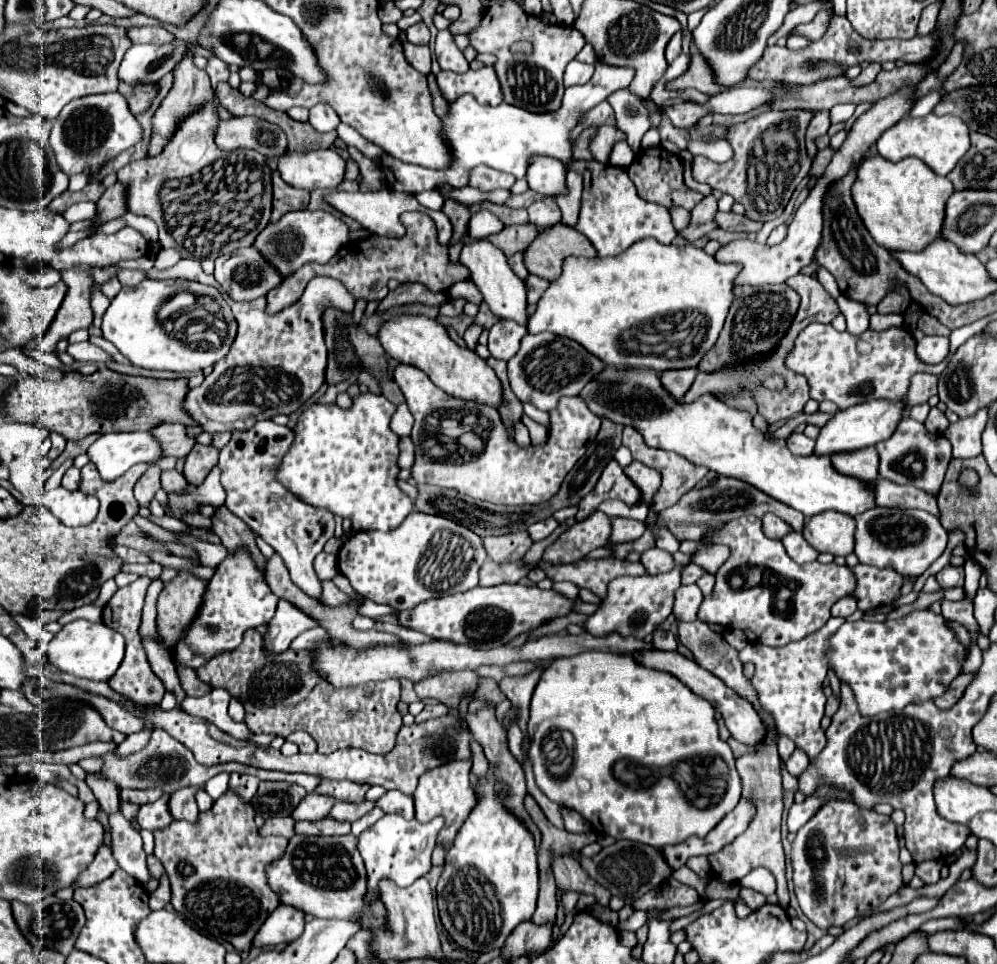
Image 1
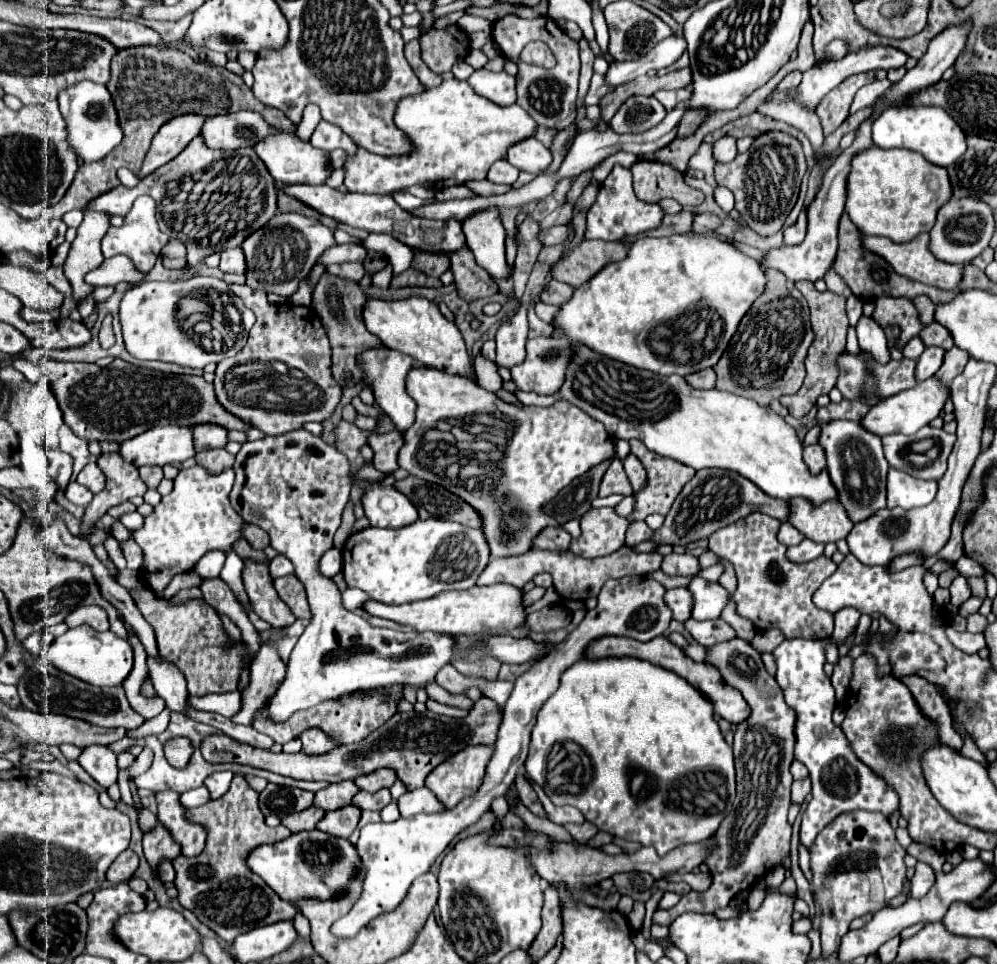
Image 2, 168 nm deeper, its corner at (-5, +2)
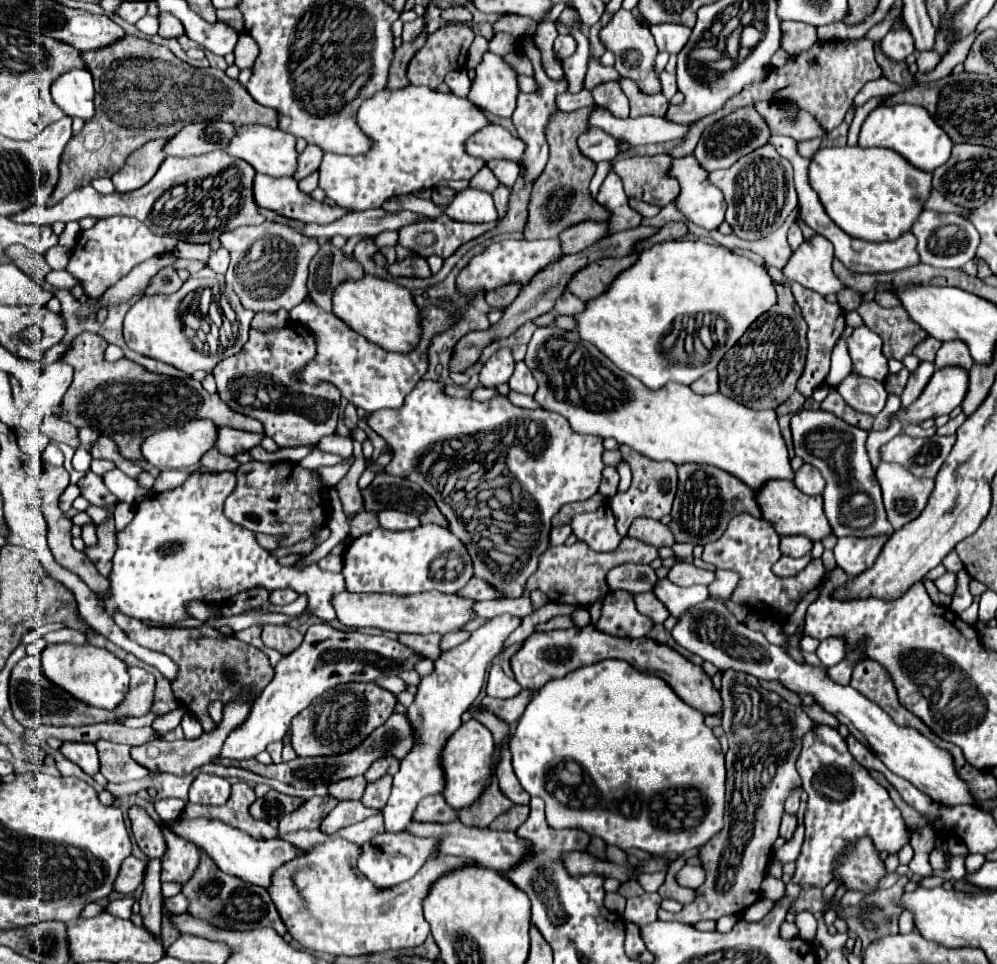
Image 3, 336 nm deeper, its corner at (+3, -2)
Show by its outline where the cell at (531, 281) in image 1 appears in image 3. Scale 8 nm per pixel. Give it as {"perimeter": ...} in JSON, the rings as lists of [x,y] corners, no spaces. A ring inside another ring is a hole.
{"perimeter":[[[564,292],[560,298],[558,298],[558,304],[554,306],[554,310],[558,312],[558,314],[568,314],[568,316],[576,316],[576,314],[580,314],[580,312],[584,312],[586,310],[586,304],[582,302],[582,300],[578,300],[572,292]]]}

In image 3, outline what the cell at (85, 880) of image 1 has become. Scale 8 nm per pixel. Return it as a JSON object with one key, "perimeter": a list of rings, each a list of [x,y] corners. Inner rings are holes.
{"perimeter":[[[128,856],[120,868],[118,882],[114,882],[114,890],[120,894],[134,892],[142,884],[144,872],[146,872],[146,860],[138,860],[134,856]]]}

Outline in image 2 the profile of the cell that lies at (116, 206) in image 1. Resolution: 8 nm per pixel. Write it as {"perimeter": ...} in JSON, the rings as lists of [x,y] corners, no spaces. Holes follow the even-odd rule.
{"perimeter":[[[96,210],[84,212],[84,220],[78,226],[78,236],[72,242],[72,248],[64,262],[64,274],[70,280],[72,298],[76,304],[92,296],[94,292],[94,286],[86,284],[84,276],[102,264],[104,256],[100,252],[100,240],[108,232],[108,228],[110,228],[110,214]]]}

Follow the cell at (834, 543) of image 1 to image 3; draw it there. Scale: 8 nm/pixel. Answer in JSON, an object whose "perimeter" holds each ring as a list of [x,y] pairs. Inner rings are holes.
{"perimeter":[[[768,480],[756,492],[756,500],[758,500],[758,506],[760,506],[762,518],[770,520],[780,536],[802,534],[802,536],[808,536],[810,540],[818,542],[824,536],[832,534],[830,524],[828,524],[824,510],[822,510],[822,498],[820,496],[806,496],[806,494],[798,492],[794,482],[790,482],[790,480]]]}

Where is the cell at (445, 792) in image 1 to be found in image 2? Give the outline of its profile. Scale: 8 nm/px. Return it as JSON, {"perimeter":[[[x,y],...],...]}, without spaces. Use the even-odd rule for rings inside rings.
{"perimeter":[[[492,746],[464,748],[428,774],[426,788],[434,792],[444,808],[454,808],[466,796],[478,792],[490,758]]]}

